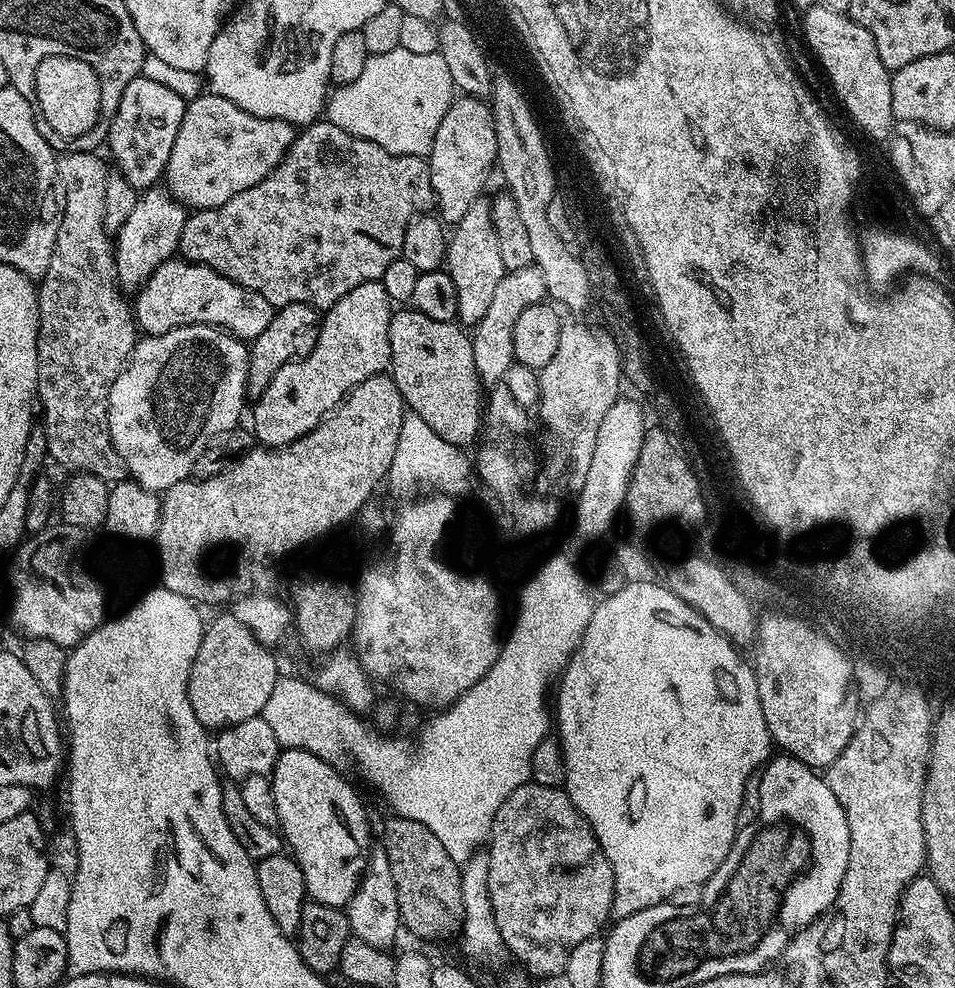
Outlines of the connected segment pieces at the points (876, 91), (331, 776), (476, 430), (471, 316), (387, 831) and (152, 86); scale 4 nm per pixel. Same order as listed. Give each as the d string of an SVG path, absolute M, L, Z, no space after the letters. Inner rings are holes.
M826 6L809 8L804 15L804 40L814 50L819 67L827 78L831 91L844 103L851 122L862 125L862 133L873 141L887 141L894 123L892 114L892 77L890 69L878 58L878 46L870 38L870 30L858 26L843 12L826 10Z
M285 748L276 759L270 779L274 806L278 806L278 828L287 847L288 844L292 847L291 855L302 870L307 895L315 903L343 909L368 870L368 847L372 840L368 837L368 816L364 813L364 804L360 801L359 794L340 775L331 764L304 749Z
M413 308L393 311L390 320L390 375L405 405L438 436L468 446L482 430L484 394L472 356L472 339L453 321L438 322Z
M487 195L479 196L453 227L448 241L446 270L456 287L456 314L461 325L475 326L489 309L495 287L502 282L505 271L499 257L498 234L495 233L492 203Z
M395 814L389 815L382 828L382 855L387 858L390 864L390 872L394 875L395 893L398 894L398 906L401 919L401 925L408 931L408 929L420 938L434 938L448 933L452 928L452 923L459 921L462 918L462 902L461 902L461 876L459 863L455 857L449 854L447 846L440 838L435 837L434 832L430 830L425 823L418 822L415 817L411 816L397 816Z
M142 75L135 76L130 86L122 90L118 110L110 122L106 148L116 159L114 168L137 190L153 187L168 169L170 150L174 150L174 138L178 138L185 107L186 101L169 87Z

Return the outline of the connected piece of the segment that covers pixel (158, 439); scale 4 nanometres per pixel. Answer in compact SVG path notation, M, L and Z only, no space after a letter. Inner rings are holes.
M181 324L179 328L171 328L166 334L161 336L145 335L137 339L134 350L124 369L118 374L118 378L108 387L108 429L113 446L118 450L118 454L124 460L124 465L128 468L128 476L146 490L162 494L170 486L178 482L189 479L192 476L194 462L198 462L198 454L206 450L206 446L218 434L226 430L237 427L241 423L240 415L245 415L246 404L244 400L248 396L248 350L249 345L241 340L239 336L234 336L230 332L225 332L223 328L215 328L212 324ZM216 408L224 416L216 416Z

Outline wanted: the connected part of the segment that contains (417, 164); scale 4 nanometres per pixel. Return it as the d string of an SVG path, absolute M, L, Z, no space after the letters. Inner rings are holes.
M320 118L307 125L297 135L280 165L266 178L262 178L262 182L242 190L242 194L234 194L234 198L230 198L230 202L222 202L222 206L193 211L187 217L185 228L182 230L178 252L183 259L194 264L204 264L207 268L213 268L218 274L238 282L243 288L249 288L262 294L262 298L266 298L266 302L270 302L273 309L285 308L291 304L309 304L314 309L327 310L334 306L334 302L338 302L338 298L350 294L350 290L354 290L354 286L362 286L362 282L380 279L386 266L389 266L401 255L402 242L408 223L416 216L425 215L433 207L435 198L436 195L430 182L430 170L425 157L396 156L390 150L369 140L358 138L354 134L334 126L326 118Z

